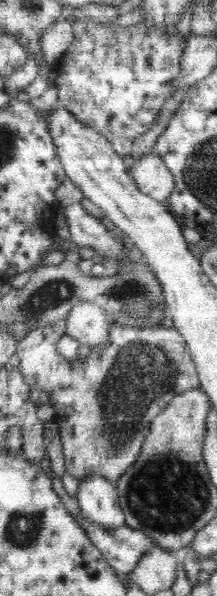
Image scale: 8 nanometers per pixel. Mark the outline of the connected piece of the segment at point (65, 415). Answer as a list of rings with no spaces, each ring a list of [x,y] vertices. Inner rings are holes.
[[[65,319],[53,322],[47,325],[35,326],[27,335],[24,335],[17,344],[16,354],[20,358],[19,370],[25,378],[25,381],[31,389],[42,390],[50,393],[49,405],[53,407],[55,414],[52,418],[53,422],[56,422],[60,427],[60,438],[63,446],[63,454],[65,461],[65,470],[76,477],[78,480],[87,479],[90,475],[100,475],[104,479],[115,484],[115,482],[127,471],[128,467],[131,467],[140,451],[142,450],[144,439],[148,436],[151,420],[158,416],[167,406],[168,403],[175,397],[175,395],[200,388],[201,384],[197,372],[197,367],[192,360],[191,353],[189,351],[187,342],[184,337],[179,334],[175,327],[164,328],[163,325],[158,324],[156,326],[148,326],[148,328],[132,328],[131,326],[124,326],[116,324],[113,319],[109,320],[108,330],[108,342],[101,347],[94,346],[90,352],[90,355],[82,360],[67,360],[60,355],[56,350],[56,342],[66,334],[66,321]]]

